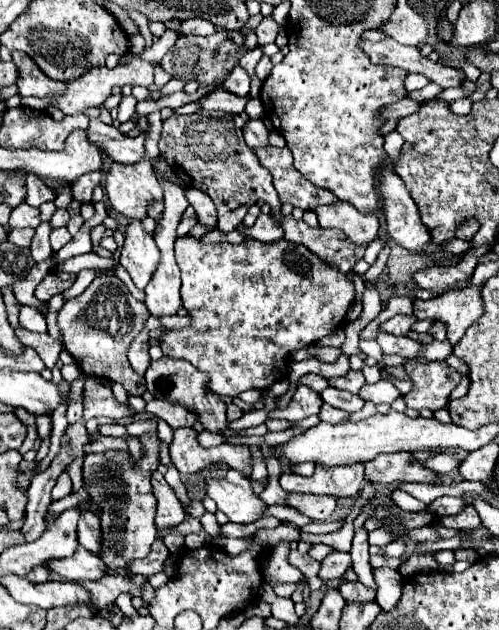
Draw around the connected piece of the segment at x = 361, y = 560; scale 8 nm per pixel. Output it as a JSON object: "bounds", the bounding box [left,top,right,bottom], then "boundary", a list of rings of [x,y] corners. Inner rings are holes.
{"bounds":[352,529,378,589],"boundary":[[[360,529],[354,533],[354,541],[352,541],[352,569],[358,575],[358,581],[364,587],[372,587],[378,589],[376,581],[374,581],[374,573],[372,573],[372,565],[370,565],[370,553],[368,553],[368,531]]]}

